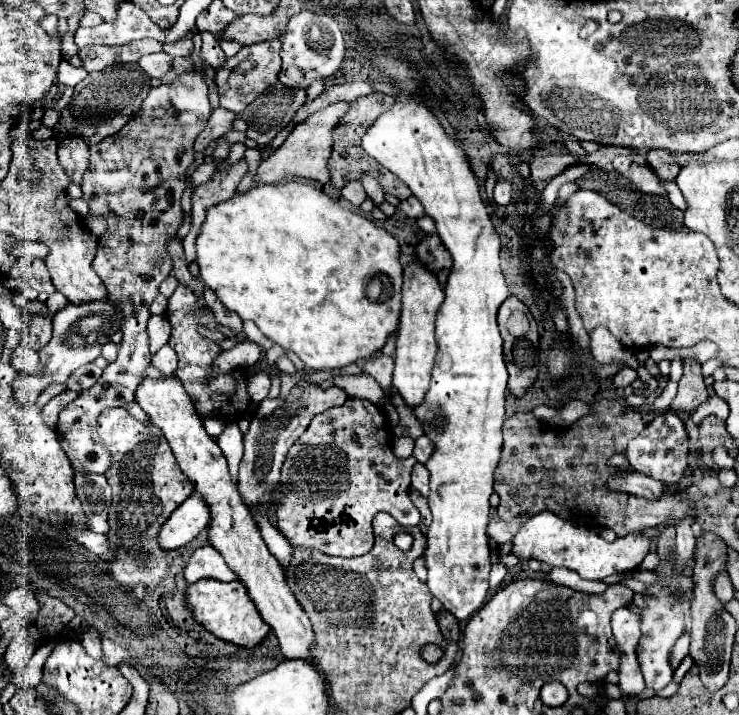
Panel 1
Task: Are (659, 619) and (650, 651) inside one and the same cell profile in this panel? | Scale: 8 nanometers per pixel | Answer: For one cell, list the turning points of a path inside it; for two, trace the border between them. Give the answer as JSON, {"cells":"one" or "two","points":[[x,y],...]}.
{"cells":"one","points":[[658,636]]}

